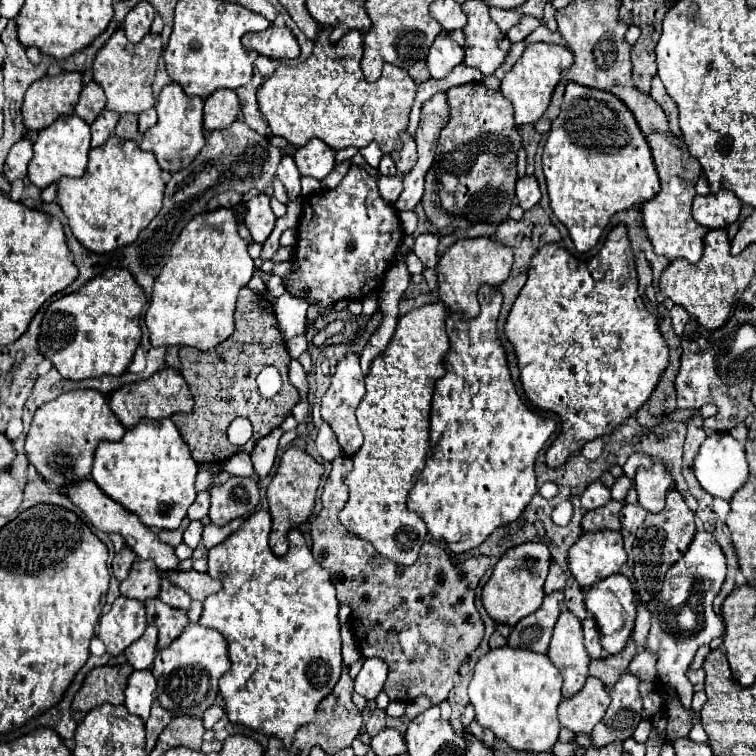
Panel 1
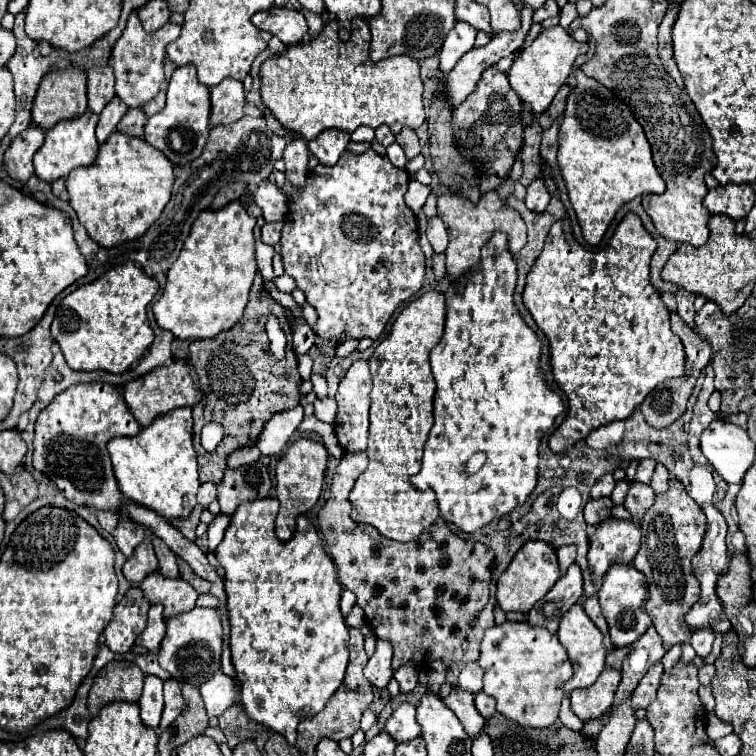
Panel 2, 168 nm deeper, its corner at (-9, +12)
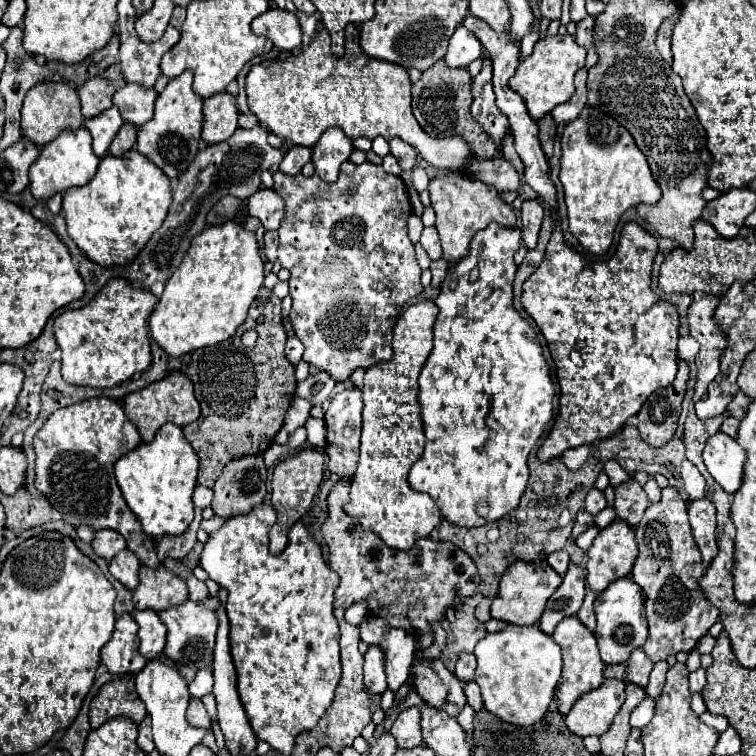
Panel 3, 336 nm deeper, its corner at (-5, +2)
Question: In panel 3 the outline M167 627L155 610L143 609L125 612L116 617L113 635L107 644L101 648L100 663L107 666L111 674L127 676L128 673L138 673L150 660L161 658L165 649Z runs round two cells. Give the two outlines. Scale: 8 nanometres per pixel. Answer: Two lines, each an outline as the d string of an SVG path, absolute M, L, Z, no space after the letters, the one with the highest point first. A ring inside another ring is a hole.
M143 609L132 612L138 625L139 653L147 660L161 658L165 649L167 627L155 610Z
M125 612L116 617L113 635L101 648L100 663L107 666L111 674L127 676L143 670L148 661L139 653L138 625L132 613Z

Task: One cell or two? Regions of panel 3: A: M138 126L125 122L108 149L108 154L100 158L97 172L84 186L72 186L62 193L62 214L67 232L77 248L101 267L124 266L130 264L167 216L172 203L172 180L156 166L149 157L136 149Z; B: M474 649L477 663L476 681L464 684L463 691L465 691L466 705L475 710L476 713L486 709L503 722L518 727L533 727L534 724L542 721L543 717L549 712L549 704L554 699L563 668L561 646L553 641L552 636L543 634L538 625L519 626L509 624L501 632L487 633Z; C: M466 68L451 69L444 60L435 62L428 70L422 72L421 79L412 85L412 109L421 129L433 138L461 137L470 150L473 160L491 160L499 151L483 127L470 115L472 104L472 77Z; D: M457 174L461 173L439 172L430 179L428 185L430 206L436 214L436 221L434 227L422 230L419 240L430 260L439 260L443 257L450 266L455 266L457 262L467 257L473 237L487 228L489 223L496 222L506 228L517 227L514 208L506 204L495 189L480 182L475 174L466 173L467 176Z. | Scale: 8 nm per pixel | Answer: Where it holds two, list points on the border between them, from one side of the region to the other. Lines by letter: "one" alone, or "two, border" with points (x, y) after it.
A: two, border (135, 149), (131, 148), (118, 155), (108, 153)
B: two, border (476, 681), (480, 695), (484, 708)
C: one
D: two, border (434, 227), (438, 234), (442, 256)

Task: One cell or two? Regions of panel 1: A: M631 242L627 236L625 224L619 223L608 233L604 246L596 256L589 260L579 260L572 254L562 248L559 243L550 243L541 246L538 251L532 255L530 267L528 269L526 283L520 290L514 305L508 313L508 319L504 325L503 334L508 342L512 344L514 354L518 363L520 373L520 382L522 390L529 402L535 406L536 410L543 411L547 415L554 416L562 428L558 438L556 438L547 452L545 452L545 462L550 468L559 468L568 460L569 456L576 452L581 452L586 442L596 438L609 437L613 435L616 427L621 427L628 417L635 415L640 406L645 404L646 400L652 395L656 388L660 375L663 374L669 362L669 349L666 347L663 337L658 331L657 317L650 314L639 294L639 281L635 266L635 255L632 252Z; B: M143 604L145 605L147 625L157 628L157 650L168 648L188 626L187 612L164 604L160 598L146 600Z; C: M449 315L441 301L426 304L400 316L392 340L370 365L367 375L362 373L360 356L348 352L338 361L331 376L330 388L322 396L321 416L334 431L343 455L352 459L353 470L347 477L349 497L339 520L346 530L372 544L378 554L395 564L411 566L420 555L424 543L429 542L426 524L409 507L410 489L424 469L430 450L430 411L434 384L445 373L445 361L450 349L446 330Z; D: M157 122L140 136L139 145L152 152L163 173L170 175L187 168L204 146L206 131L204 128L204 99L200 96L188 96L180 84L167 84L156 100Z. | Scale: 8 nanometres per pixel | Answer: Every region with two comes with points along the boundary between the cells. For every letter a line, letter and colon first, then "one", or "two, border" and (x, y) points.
A: one
B: one
C: two, border (365, 375), (365, 392), (354, 412), (362, 434), (362, 442), (361, 446), (350, 456)
D: one

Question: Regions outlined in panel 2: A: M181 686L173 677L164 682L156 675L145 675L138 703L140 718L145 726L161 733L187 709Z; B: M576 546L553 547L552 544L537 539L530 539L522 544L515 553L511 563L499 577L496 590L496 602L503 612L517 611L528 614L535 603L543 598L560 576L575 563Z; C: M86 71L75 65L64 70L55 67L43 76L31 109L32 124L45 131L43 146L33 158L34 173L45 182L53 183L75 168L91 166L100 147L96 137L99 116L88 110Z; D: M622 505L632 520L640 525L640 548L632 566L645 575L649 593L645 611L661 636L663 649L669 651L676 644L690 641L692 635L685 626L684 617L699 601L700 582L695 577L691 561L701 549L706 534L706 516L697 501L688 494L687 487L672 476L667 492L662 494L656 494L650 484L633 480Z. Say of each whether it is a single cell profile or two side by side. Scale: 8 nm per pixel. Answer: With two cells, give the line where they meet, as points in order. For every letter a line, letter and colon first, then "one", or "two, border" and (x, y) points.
A: two, border (164, 682), (162, 686), (163, 707), (157, 729)
B: two, border (556, 547), (555, 555), (561, 574)
C: two, border (87, 110), (72, 118), (60, 120), (45, 131)
D: two, border (656, 494), (653, 503), (644, 512), (641, 521), (638, 523)

